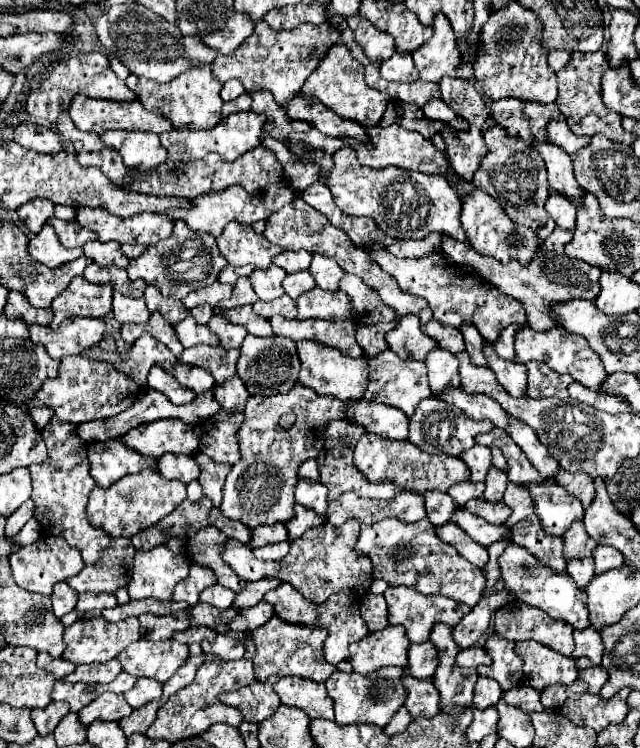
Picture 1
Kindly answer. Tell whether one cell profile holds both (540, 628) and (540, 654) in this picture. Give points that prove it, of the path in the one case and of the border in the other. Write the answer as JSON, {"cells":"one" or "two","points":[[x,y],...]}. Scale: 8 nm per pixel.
{"cells":"two","points":[[515,642],[535,639],[546,645],[546,647],[557,651],[560,655],[564,655],[564,657],[571,656]]}

